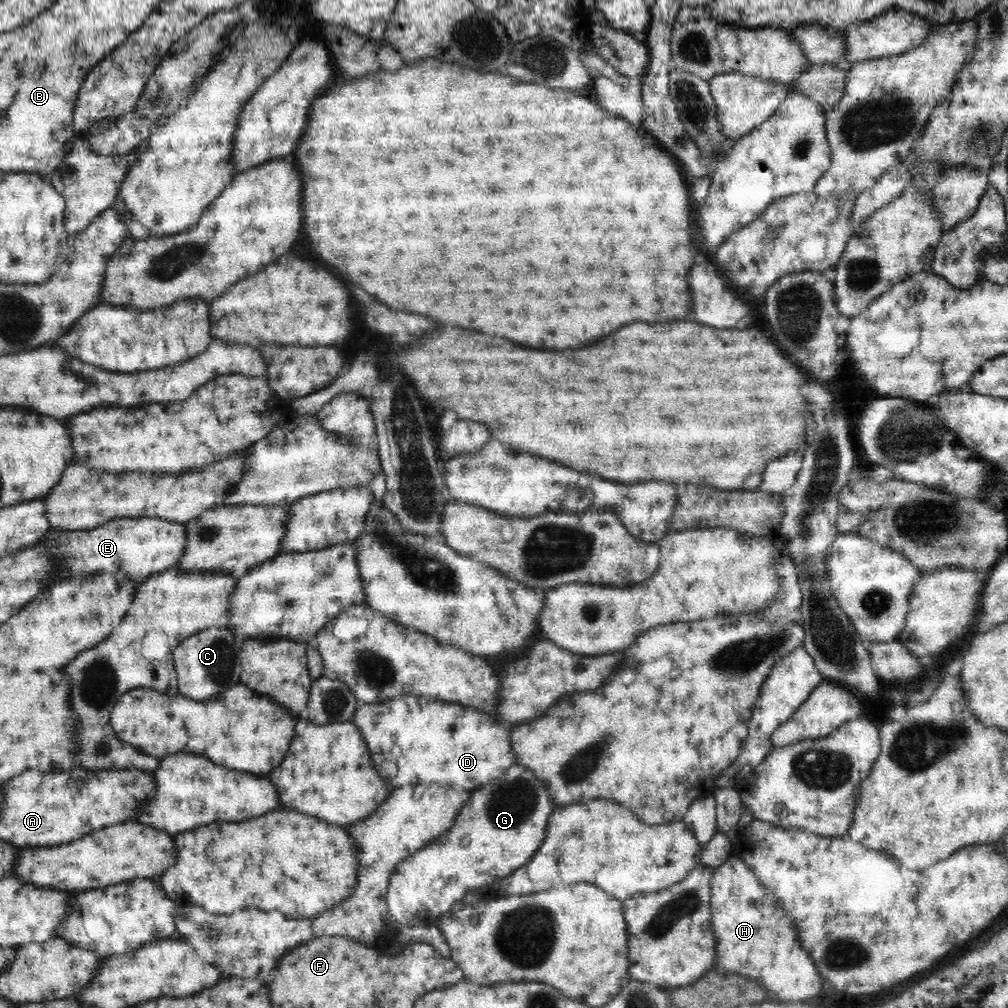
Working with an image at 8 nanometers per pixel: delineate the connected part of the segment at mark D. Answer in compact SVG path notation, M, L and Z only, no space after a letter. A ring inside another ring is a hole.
M404 693L400 698L358 706L352 722L363 734L376 771L392 788L422 782L448 784L472 792L504 776L515 763L510 730L490 715L459 703Z

